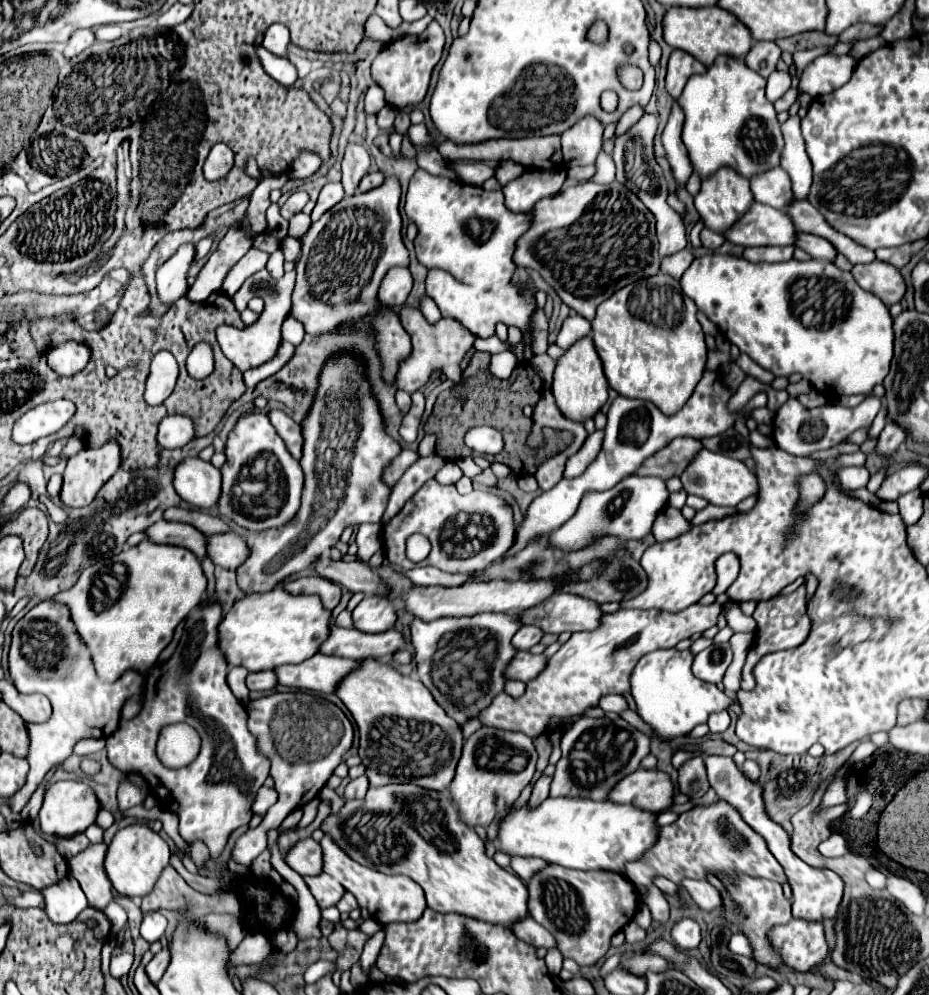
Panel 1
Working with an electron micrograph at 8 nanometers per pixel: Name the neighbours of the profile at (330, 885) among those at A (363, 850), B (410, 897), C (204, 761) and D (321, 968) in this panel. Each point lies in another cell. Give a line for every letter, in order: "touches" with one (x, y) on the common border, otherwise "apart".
A: apart
B: touches (335, 880)
C: apart
D: apart

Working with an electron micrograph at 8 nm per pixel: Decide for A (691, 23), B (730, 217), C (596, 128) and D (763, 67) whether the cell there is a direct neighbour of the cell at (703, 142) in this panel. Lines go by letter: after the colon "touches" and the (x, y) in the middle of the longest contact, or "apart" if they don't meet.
A: touches (725, 55)
B: touches (732, 171)
C: apart
D: touches (753, 70)

